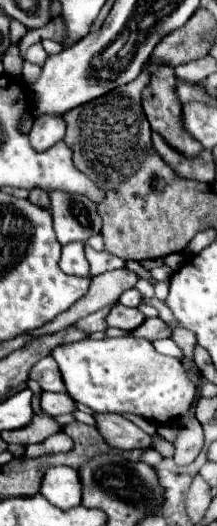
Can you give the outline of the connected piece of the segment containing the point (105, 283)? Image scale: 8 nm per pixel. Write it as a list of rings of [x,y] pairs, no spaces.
[[[128,268],[124,270],[114,270],[114,272],[104,272],[92,278],[90,282],[90,290],[84,298],[80,298],[74,306],[70,306],[70,310],[58,314],[58,318],[54,318],[54,322],[48,322],[46,326],[28,332],[30,336],[42,336],[42,334],[54,334],[66,326],[76,324],[80,318],[116,302],[120,298],[122,292],[134,288],[136,284],[136,274],[130,272]]]

